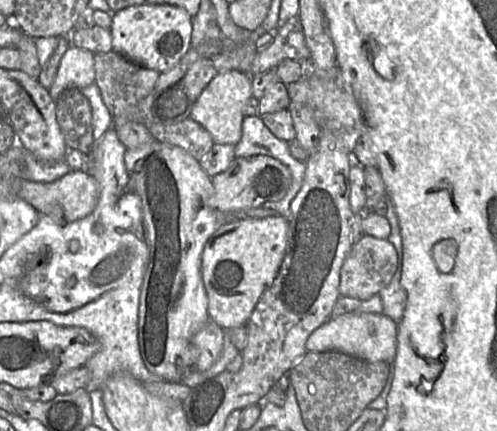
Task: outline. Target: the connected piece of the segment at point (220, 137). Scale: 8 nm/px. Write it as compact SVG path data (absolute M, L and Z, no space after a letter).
M230 70L215 76L204 88L193 105L189 118L203 126L211 135L214 144L239 143L242 136L244 107L252 97L250 74Z

